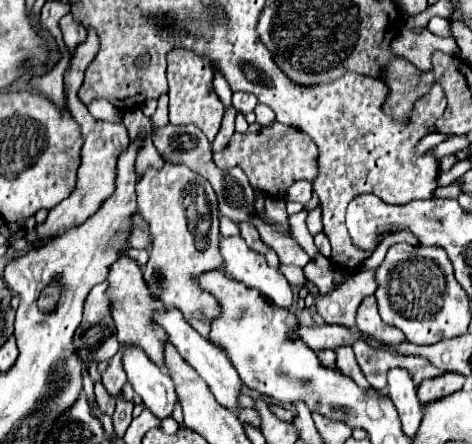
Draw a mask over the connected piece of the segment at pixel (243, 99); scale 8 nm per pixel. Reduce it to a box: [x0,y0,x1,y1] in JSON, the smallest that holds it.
[233,92,257,114]

